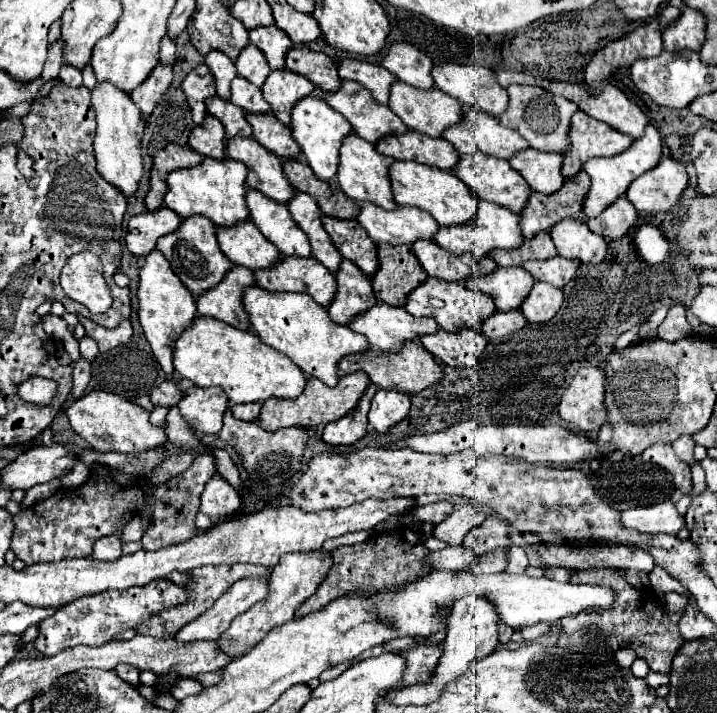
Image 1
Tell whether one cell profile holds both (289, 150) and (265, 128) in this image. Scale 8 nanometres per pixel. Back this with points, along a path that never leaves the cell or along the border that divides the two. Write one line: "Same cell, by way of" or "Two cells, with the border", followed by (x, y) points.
Same cell, by way of (266, 141)

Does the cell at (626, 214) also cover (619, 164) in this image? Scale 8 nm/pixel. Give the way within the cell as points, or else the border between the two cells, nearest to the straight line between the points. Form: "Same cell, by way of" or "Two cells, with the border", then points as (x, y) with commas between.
Two cells, with the border (585, 219), (599, 216), (602, 209), (607, 208), (618, 197), (626, 195)

